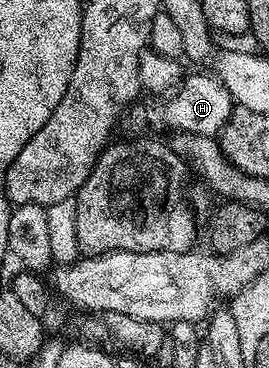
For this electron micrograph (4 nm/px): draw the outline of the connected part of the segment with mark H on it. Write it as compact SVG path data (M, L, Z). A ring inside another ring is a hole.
M187 72L177 89L165 99L155 101L158 102L154 106L135 104L129 110L128 117L134 121L147 121L154 129L170 128L170 131L195 133L201 137L213 138L217 138L222 132L222 128L228 123L230 113L236 106L236 102L230 97L228 87L224 87L224 83L211 72L210 74Z

